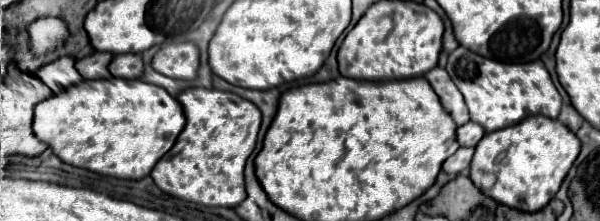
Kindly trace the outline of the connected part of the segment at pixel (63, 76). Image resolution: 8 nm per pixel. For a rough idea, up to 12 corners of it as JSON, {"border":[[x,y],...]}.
{"border":[[53,61],[35,75],[53,91],[61,93],[83,77],[75,65]]}

